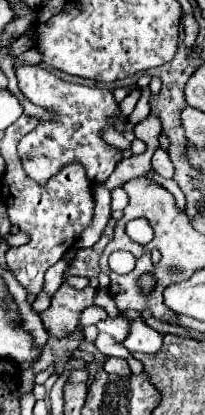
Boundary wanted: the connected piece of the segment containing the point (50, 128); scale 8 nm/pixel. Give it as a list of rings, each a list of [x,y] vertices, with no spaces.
[[[16,66],[16,78],[18,78],[18,84],[20,84],[20,90],[22,94],[34,102],[36,106],[44,106],[44,108],[52,108],[58,112],[58,122],[40,122],[40,126],[36,130],[32,130],[30,134],[26,134],[20,144],[18,144],[18,156],[22,160],[22,166],[26,170],[26,174],[30,178],[34,178],[36,182],[44,184],[50,176],[54,176],[64,164],[70,164],[70,162],[82,162],[86,172],[88,172],[88,178],[92,182],[104,182],[116,168],[116,164],[122,160],[120,158],[120,150],[114,148],[114,146],[108,146],[102,138],[100,138],[100,132],[108,126],[108,122],[118,116],[118,104],[114,102],[114,96],[112,96],[112,90],[106,90],[106,88],[88,88],[88,86],[82,86],[82,84],[70,84],[70,82],[64,82],[60,78],[56,78],[54,74],[50,74],[44,66]]]

